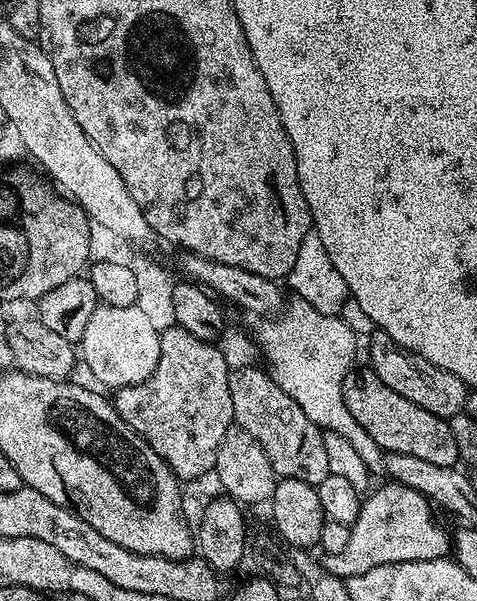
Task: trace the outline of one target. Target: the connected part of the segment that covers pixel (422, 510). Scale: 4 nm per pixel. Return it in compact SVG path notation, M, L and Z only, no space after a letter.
M394 481L386 484L386 487L379 488L377 492L374 490L362 502L359 517L351 525L351 538L347 540L346 547L340 553L324 556L325 570L340 579L359 577L359 573L367 573L367 569L375 569L379 565L403 561L431 561L446 558L450 554L450 528L437 523L433 516L433 503L407 485Z

